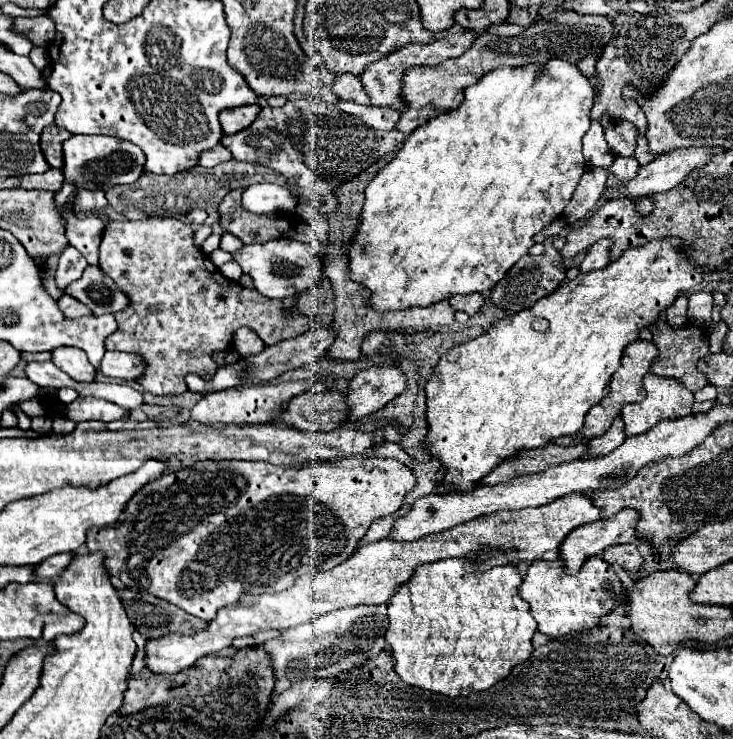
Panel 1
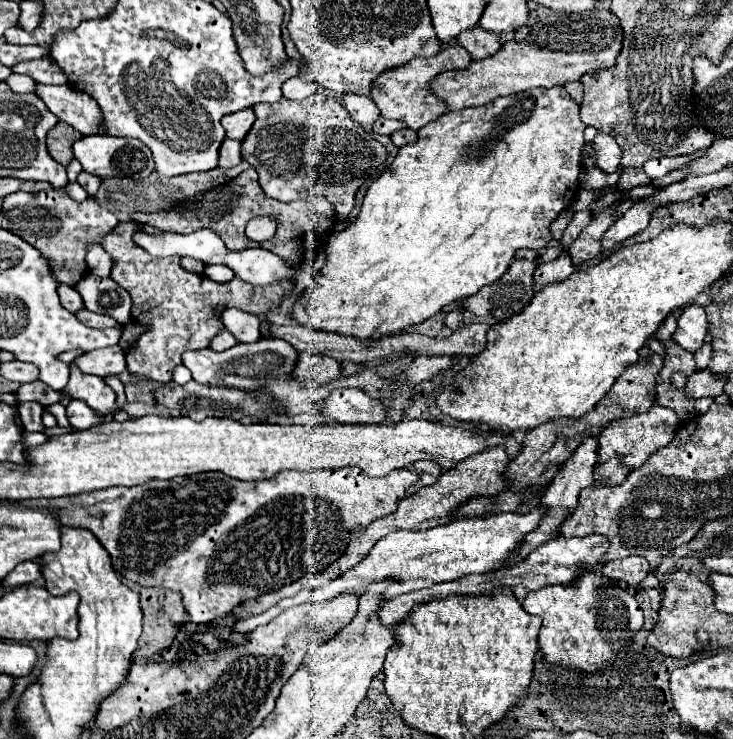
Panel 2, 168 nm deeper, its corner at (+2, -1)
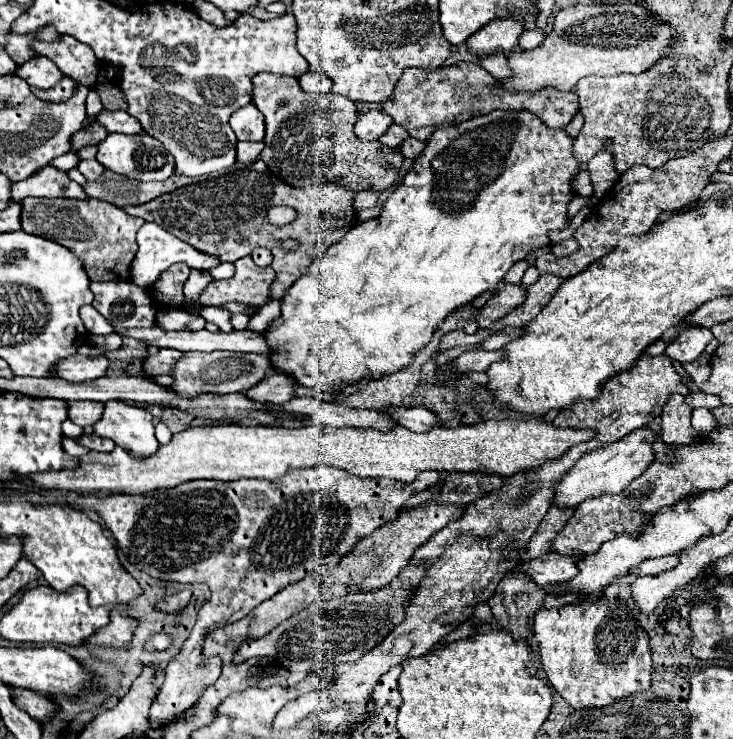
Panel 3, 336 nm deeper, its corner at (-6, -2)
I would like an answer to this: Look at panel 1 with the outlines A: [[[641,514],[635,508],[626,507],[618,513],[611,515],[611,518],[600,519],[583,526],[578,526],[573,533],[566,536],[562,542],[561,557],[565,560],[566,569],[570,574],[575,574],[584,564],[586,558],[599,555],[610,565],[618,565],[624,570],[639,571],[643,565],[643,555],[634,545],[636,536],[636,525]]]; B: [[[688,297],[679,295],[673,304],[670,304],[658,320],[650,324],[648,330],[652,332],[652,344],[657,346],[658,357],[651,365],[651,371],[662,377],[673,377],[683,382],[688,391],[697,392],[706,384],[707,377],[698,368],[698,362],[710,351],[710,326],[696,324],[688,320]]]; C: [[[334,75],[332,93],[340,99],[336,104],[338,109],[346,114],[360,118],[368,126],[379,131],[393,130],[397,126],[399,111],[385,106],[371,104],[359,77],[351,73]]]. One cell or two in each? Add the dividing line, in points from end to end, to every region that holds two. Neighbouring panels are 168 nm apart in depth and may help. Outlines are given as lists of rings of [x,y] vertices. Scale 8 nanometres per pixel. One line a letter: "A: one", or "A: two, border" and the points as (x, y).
A: two, border (633, 543), (627, 542), (610, 545), (599, 555)
B: two, border (662, 313), (665, 319), (675, 327), (687, 320)
C: two, border (340, 100), (355, 101), (370, 104)

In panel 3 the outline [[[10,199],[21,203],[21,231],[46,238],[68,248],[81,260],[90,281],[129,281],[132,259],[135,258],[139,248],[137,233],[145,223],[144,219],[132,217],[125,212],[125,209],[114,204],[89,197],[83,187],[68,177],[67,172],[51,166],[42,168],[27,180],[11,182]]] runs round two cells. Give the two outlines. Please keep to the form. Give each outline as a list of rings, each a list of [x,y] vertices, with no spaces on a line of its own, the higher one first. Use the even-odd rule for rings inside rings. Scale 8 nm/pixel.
[[[48,166],[27,180],[11,182],[10,199],[21,203],[21,200],[27,197],[63,197],[84,200],[89,196],[86,195],[83,187],[68,177],[67,172]]]
[[[27,197],[21,200],[21,231],[61,244],[73,252],[84,265],[90,281],[129,281],[132,259],[138,253],[137,233],[145,223],[140,217],[132,217],[125,209],[88,197],[87,199]]]

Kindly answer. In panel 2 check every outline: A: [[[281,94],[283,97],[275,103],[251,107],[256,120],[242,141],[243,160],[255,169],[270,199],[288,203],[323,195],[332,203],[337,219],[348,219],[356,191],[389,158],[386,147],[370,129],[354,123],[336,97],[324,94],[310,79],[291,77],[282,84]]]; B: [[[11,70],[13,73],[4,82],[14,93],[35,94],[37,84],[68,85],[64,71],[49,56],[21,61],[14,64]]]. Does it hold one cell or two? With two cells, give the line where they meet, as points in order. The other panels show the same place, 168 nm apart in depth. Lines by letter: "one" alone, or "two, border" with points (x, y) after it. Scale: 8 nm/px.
A: two, border (318, 90), (300, 99), (283, 97)
B: two, border (13, 72), (27, 74), (36, 84)

